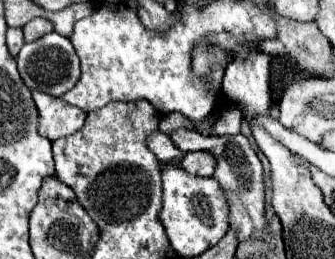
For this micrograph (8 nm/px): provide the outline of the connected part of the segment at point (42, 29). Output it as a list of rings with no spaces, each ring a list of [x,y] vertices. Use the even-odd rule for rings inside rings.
[[[38,17],[38,19],[32,19],[30,23],[24,25],[24,39],[26,41],[36,41],[36,39],[44,37],[50,31],[54,31],[54,25],[48,19]]]

